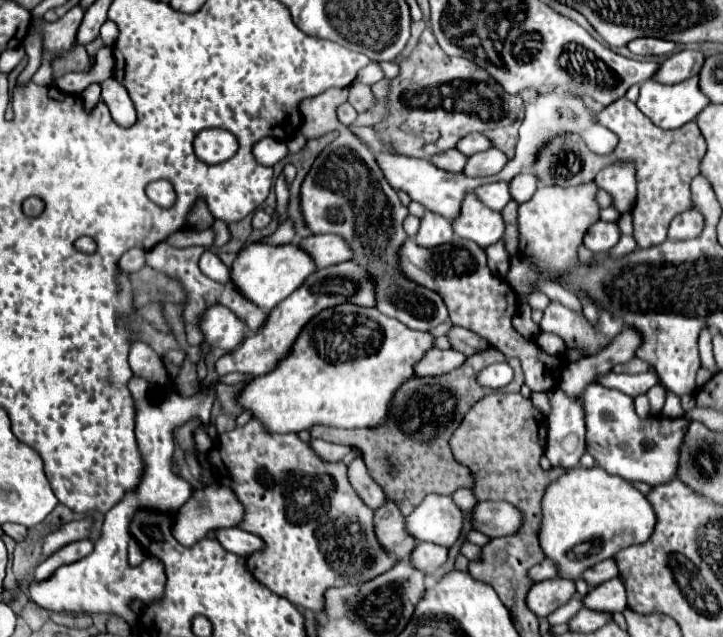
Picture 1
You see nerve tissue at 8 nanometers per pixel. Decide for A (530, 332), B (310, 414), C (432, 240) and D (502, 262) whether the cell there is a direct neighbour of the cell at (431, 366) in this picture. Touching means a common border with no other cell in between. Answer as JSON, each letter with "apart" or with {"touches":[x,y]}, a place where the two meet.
{"A":"apart","B":{"touches":[420,360]},"C":"apart","D":"apart"}

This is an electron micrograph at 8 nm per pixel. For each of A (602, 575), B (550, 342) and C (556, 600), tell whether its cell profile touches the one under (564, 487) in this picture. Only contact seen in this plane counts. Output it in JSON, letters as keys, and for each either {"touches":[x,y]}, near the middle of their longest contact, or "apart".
{"A":{"touches":[594,564]},"B":"apart","C":{"touches":[566,577]}}

